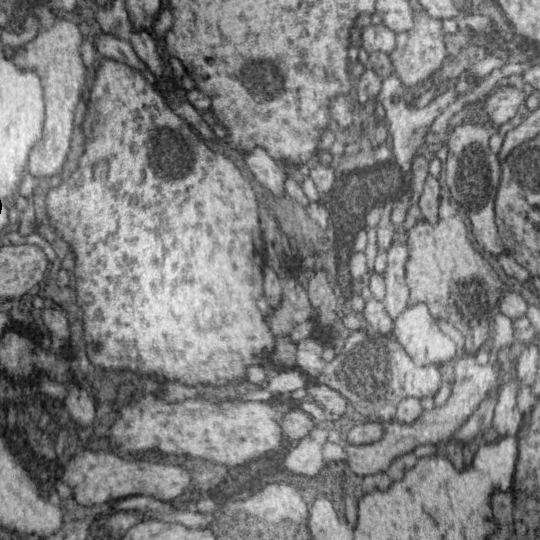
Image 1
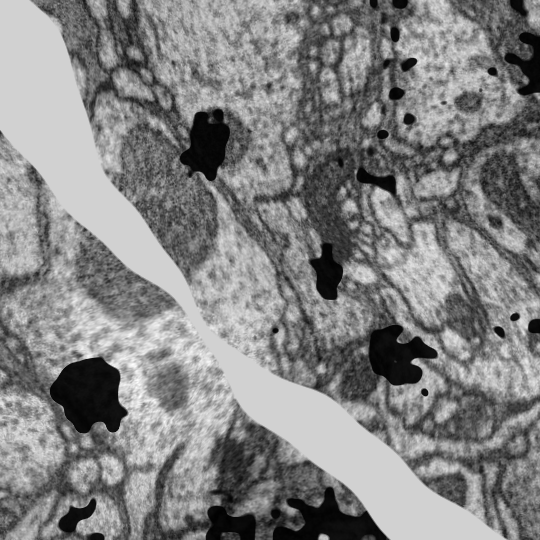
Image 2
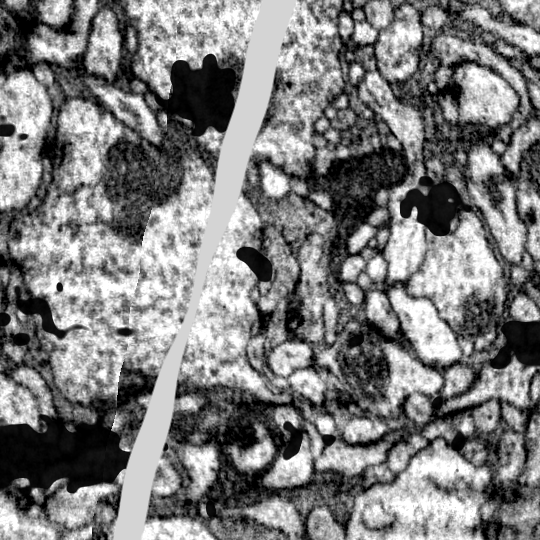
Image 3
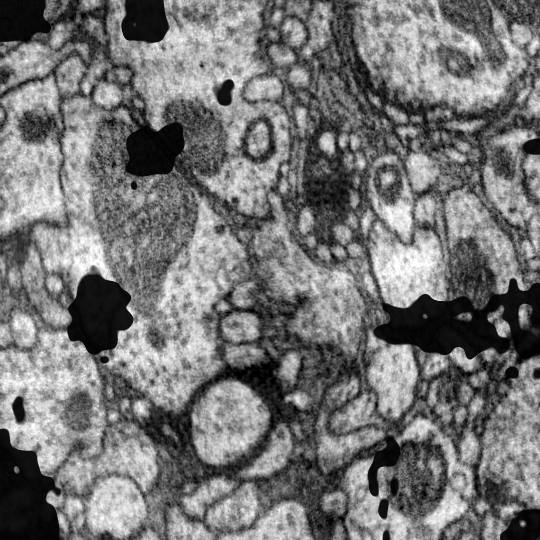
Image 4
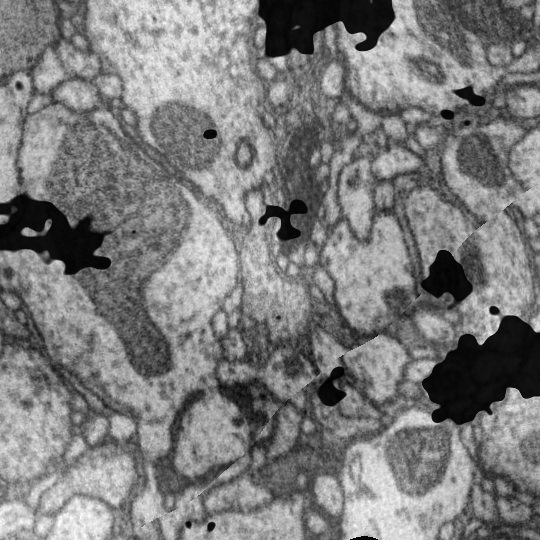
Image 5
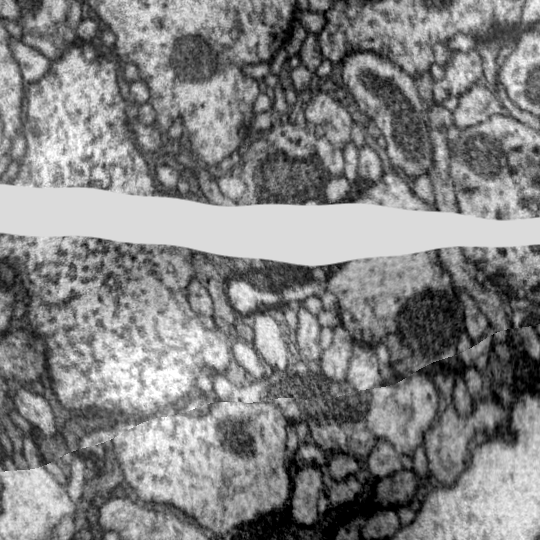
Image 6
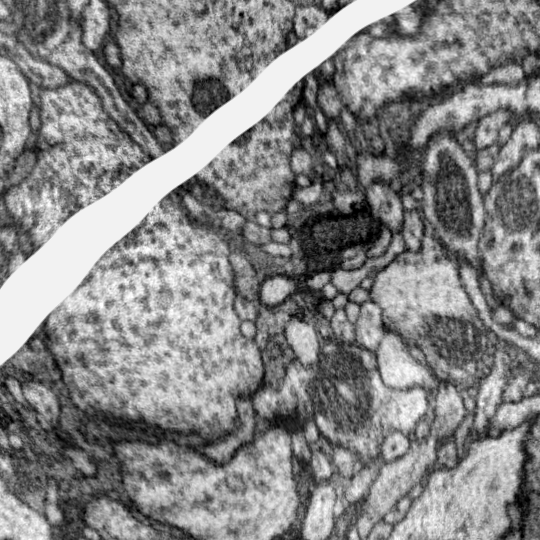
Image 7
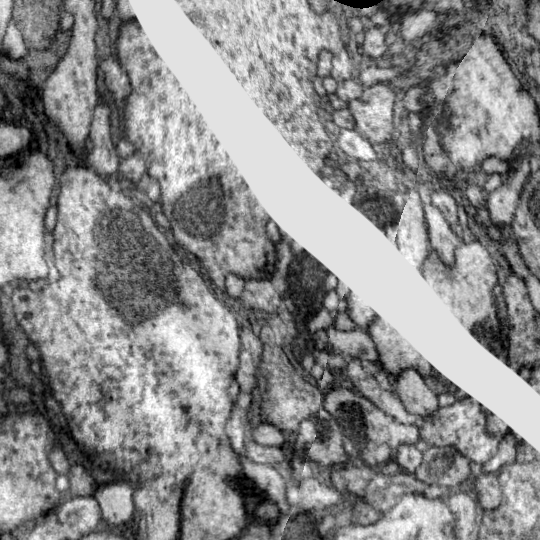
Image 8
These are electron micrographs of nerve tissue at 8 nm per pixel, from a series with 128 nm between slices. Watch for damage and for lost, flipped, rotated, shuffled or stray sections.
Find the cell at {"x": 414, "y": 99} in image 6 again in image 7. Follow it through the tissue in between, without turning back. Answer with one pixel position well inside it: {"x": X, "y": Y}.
{"x": 450, "y": 199}

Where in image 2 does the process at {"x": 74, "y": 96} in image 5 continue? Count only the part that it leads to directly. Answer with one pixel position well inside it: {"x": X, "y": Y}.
{"x": 129, "y": 82}

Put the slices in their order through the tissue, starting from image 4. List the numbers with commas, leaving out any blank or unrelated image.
4, 5, 2, 8, 3, 1, 7, 6

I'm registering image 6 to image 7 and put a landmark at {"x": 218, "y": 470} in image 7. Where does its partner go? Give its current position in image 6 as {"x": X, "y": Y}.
{"x": 210, "y": 442}

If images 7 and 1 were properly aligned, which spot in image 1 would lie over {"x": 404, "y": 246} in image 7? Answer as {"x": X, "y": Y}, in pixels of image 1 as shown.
{"x": 422, "y": 205}

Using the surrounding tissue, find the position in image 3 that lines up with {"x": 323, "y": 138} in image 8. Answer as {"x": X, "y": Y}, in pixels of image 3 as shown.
{"x": 336, "y": 79}

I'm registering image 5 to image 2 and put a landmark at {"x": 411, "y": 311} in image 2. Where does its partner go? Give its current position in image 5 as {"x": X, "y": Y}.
{"x": 344, "y": 302}

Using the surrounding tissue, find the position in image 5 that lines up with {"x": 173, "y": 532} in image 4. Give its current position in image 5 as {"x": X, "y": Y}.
{"x": 167, "y": 524}

